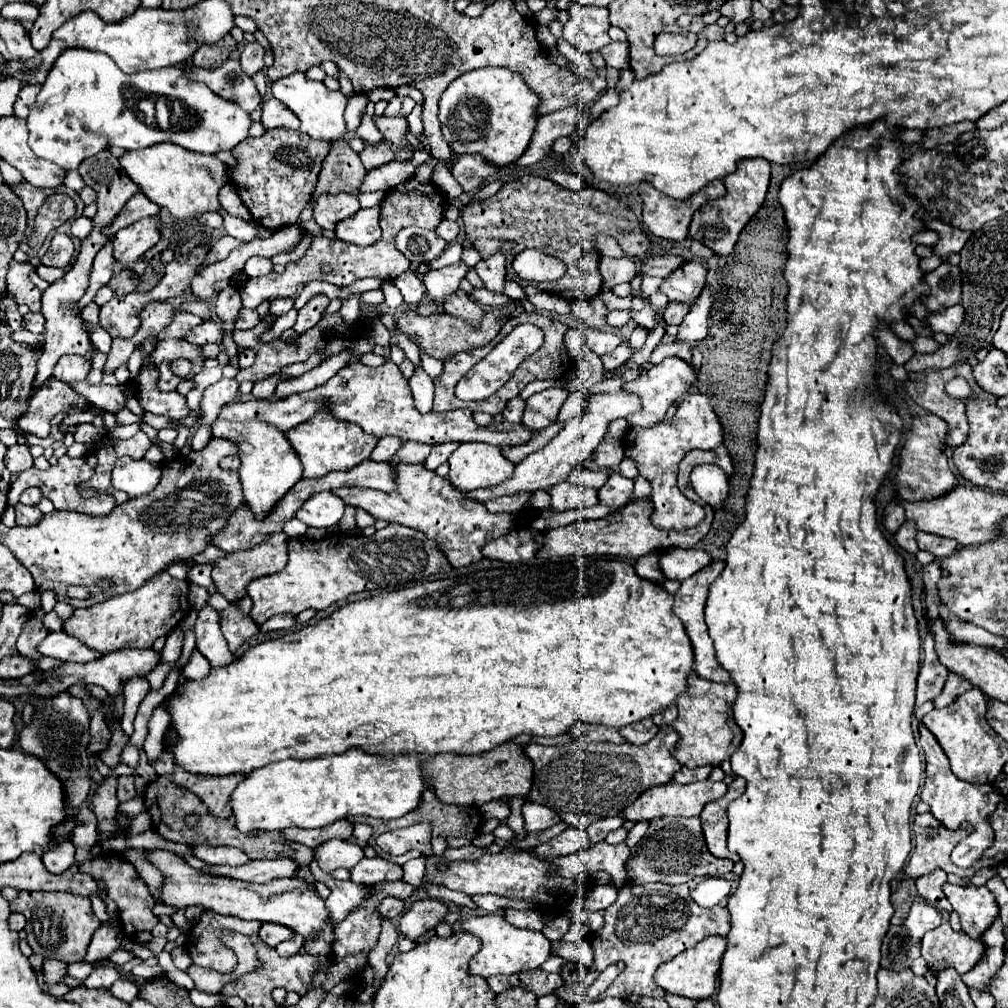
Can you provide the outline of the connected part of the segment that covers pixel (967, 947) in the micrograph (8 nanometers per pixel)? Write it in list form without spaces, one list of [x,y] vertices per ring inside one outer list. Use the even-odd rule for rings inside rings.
[[[943,913],[943,923],[937,929],[925,933],[921,947],[921,957],[933,973],[943,967],[953,967],[957,973],[967,973],[983,953],[983,943],[971,939],[963,931],[957,933],[951,929],[947,913]]]

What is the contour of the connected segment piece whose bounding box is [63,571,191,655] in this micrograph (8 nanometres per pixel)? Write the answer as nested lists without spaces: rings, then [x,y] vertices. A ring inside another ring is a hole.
[[[159,571],[159,575],[151,579],[151,583],[145,583],[143,587],[127,595],[115,595],[93,607],[75,609],[73,615],[63,621],[63,631],[101,655],[107,655],[123,647],[147,649],[155,643],[157,637],[169,635],[177,627],[177,623],[181,623],[185,615],[191,611],[187,591],[187,581],[173,579],[167,571]]]

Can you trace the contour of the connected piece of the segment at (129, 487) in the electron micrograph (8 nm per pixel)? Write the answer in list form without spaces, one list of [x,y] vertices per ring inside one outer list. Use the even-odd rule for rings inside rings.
[[[121,457],[113,469],[113,487],[129,493],[129,497],[139,497],[149,493],[159,483],[159,465],[147,459],[127,459]]]

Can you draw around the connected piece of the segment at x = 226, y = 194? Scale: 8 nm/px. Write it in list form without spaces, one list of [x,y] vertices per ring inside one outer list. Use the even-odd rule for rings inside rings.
[[[227,183],[227,185],[221,187],[221,191],[219,191],[219,203],[221,203],[221,207],[227,209],[231,215],[237,215],[237,217],[241,217],[241,219],[245,219],[245,221],[251,219],[251,213],[249,213],[247,207],[243,205],[243,201],[239,199],[239,195],[237,195],[235,187],[231,187],[231,183]]]

